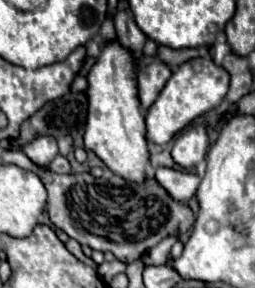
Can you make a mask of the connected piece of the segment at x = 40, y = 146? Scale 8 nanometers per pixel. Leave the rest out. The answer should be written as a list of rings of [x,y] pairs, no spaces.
[[[34,138],[34,142],[28,142],[22,150],[38,166],[50,164],[59,153],[54,138]]]

